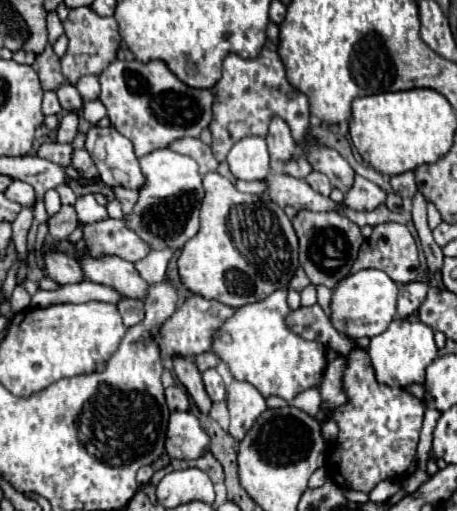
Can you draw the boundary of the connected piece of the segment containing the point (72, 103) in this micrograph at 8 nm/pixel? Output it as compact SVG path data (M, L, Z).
M63 83L55 93L57 93L57 99L65 111L79 111L83 107L81 95L71 83Z

